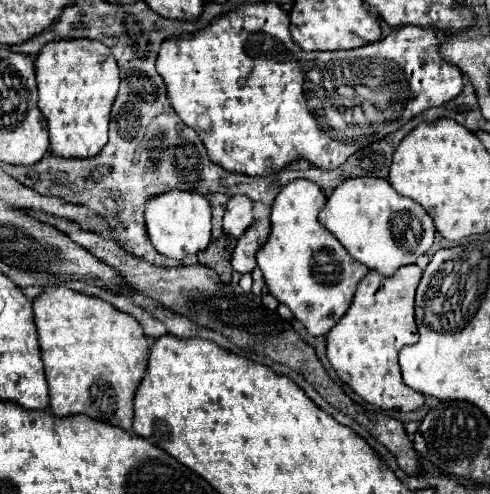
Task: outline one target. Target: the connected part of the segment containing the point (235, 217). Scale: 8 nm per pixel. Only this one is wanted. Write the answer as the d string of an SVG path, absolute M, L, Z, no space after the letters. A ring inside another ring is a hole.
M232 196L226 204L226 212L224 212L224 232L230 236L240 236L240 232L244 232L244 228L248 228L248 224L252 224L252 200L246 196Z

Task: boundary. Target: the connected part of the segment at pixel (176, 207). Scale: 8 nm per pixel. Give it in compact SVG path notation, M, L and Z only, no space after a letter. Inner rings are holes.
M188 190L162 192L158 196L152 196L144 206L146 228L154 248L160 254L170 256L174 260L182 260L186 254L196 254L198 250L204 250L208 246L210 228L212 228L210 214L212 214L212 208L206 196L198 192L188 192Z

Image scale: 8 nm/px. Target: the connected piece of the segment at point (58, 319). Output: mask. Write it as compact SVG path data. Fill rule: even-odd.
M46 286L34 300L34 322L48 382L50 410L56 416L86 414L90 418L110 422L124 430L132 428L132 392L144 376L144 364L148 358L148 338L142 332L136 318L120 312L112 304L86 296L64 286Z

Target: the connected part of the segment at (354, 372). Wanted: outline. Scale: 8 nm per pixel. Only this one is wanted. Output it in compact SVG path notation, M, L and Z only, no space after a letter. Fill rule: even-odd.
M416 264L398 268L392 276L370 270L358 284L352 304L340 322L326 334L326 356L336 374L368 404L384 410L416 410L424 396L408 388L398 366L398 352L418 340L414 322L414 294L422 268Z

